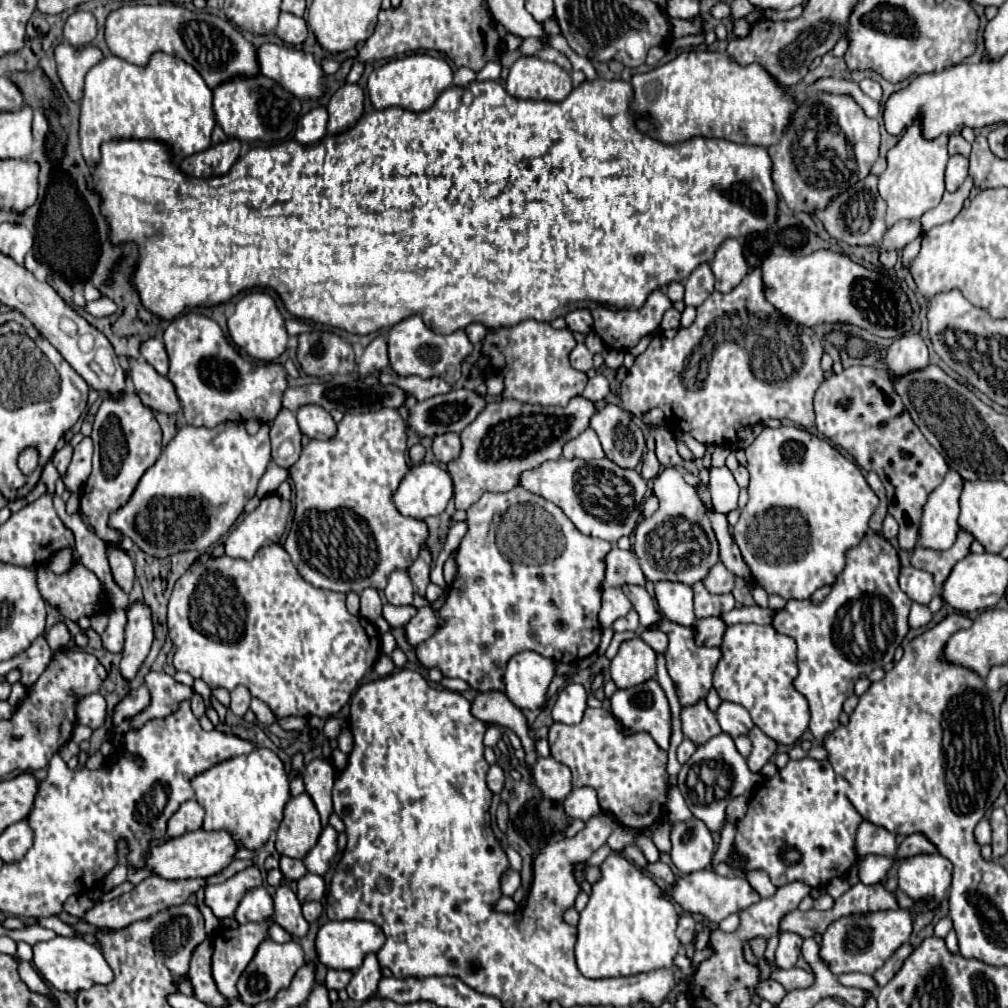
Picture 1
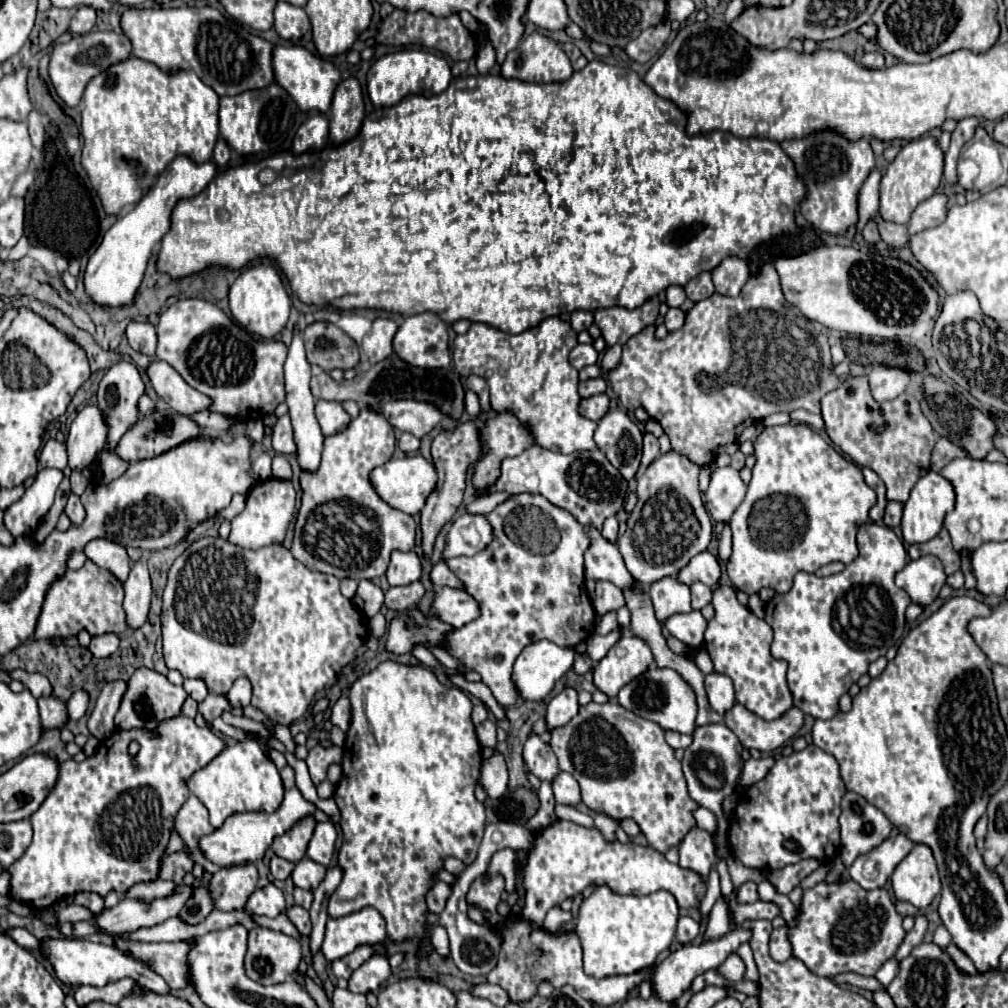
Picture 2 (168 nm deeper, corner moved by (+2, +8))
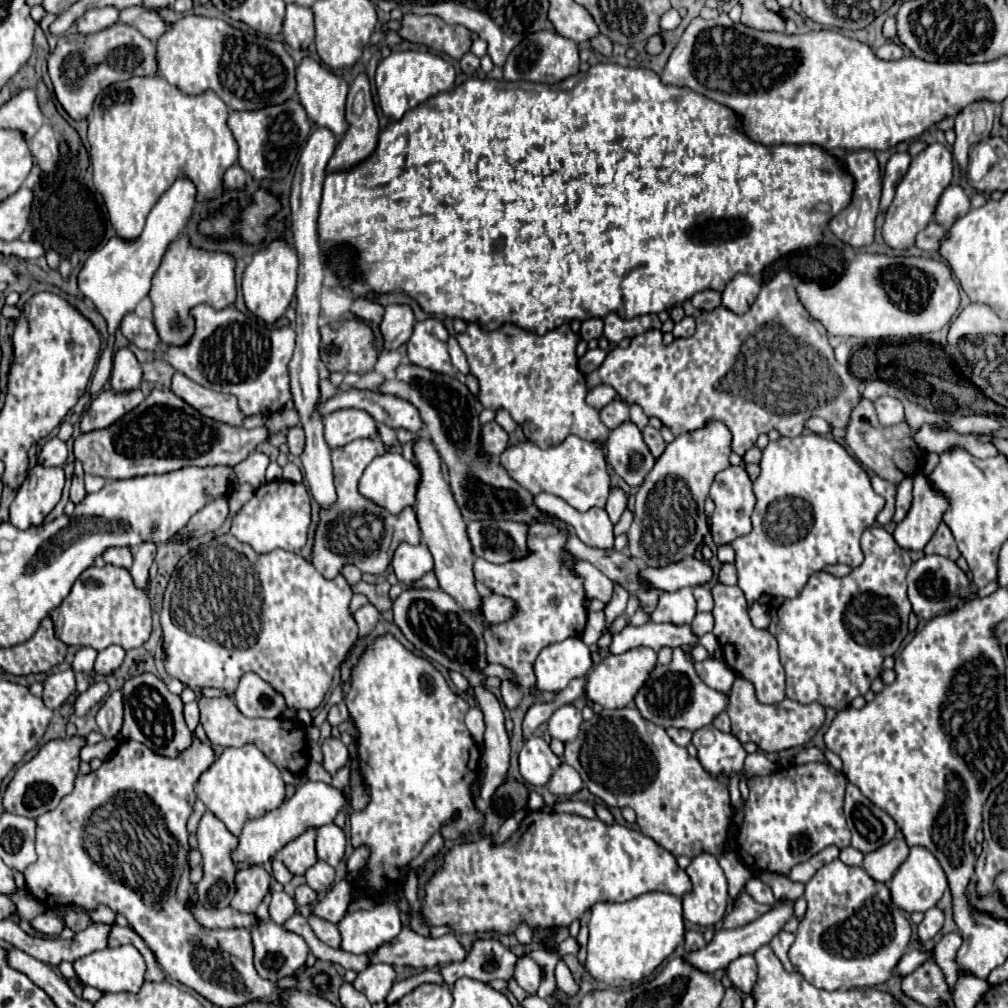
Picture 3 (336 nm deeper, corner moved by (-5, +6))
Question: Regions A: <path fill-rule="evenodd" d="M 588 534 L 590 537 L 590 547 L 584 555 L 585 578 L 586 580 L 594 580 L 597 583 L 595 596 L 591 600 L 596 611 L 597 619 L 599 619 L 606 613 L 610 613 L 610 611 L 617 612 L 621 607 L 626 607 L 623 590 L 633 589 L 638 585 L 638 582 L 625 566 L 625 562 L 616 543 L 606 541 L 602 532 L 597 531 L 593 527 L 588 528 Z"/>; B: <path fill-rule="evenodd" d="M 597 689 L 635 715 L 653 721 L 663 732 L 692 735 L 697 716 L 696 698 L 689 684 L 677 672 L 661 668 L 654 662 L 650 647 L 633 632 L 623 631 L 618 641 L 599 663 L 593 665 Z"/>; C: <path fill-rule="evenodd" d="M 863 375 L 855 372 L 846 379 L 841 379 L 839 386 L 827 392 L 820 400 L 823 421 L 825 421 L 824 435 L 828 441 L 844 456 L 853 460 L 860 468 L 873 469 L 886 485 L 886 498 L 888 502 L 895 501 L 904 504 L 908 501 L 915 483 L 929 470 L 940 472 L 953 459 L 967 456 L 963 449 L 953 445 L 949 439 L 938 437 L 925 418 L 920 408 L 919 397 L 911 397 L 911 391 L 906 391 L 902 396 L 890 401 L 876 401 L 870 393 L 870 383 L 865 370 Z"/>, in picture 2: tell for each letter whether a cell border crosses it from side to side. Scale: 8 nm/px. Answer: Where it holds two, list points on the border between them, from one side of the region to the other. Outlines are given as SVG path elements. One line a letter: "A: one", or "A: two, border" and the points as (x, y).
A: two, border (596, 581), (609, 580), (622, 590)
B: two, border (654, 662), (627, 682), (615, 695), (615, 699)
C: two, border (938, 437), (931, 451), (930, 469)

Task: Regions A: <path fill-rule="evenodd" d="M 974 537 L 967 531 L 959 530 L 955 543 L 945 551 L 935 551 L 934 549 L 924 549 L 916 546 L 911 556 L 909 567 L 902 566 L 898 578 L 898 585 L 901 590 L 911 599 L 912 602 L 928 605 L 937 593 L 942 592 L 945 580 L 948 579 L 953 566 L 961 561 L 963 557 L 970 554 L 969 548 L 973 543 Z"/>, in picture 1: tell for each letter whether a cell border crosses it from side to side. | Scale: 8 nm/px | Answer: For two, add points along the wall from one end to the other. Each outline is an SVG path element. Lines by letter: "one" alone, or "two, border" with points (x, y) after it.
A: two, border (910, 566), (926, 570), (933, 577), (934, 587), (937, 592)

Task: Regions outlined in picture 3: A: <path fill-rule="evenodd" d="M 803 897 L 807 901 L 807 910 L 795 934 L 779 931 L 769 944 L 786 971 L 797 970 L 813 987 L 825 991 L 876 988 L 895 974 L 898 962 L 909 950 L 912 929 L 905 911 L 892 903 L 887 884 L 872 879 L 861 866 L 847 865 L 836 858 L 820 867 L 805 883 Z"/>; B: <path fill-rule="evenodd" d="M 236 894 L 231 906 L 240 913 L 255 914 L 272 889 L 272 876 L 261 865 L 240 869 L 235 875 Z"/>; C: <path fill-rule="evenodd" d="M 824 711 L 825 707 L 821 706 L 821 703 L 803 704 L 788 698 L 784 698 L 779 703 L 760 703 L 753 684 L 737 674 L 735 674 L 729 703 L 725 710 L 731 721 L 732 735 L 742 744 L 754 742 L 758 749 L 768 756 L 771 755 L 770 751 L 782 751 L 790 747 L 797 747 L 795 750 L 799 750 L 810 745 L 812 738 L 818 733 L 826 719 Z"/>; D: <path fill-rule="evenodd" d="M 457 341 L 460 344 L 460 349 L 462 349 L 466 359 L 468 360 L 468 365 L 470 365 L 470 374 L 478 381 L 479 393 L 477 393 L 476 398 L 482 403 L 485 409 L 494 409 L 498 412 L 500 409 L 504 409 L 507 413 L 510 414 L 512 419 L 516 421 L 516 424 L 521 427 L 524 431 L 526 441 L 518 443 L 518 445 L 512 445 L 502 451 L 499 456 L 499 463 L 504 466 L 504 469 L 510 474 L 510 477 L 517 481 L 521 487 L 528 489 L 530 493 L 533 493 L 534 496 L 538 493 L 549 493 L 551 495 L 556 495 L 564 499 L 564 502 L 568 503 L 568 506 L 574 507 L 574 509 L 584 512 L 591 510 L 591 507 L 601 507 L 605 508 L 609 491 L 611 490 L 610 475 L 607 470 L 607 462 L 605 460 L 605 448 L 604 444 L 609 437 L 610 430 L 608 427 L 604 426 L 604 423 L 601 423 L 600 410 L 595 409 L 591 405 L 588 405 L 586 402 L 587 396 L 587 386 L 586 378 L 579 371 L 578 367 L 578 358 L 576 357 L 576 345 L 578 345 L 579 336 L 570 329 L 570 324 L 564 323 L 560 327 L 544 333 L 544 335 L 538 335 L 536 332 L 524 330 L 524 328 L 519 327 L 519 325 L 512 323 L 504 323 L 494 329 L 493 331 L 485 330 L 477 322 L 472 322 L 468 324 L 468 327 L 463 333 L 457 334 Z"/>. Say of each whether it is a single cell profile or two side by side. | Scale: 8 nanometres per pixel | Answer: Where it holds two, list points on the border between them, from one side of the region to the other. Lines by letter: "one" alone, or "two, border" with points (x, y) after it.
A: two, border (795, 934), (788, 950), (788, 958), (797, 969)
B: one
C: one
D: two, border (526, 440), (546, 447), (560, 442), (568, 434), (576, 434), (603, 445)

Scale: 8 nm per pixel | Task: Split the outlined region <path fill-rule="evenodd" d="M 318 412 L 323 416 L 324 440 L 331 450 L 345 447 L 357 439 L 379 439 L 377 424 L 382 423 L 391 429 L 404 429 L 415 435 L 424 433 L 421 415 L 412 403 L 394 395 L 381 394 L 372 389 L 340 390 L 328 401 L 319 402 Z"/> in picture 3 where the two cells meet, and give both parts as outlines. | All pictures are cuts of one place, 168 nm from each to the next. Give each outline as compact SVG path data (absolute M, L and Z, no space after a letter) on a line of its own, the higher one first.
M372 389L340 390L328 401L319 402L318 412L326 417L339 409L361 409L368 412L377 424L382 423L391 429L404 429L415 435L424 433L421 415L412 403L394 395L381 394L381 391Z
M339 409L323 417L324 440L331 450L357 439L379 439L377 422L361 409Z

